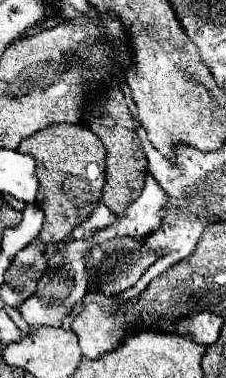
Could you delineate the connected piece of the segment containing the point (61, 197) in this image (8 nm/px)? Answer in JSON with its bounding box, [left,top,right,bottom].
[19,123,105,243]

